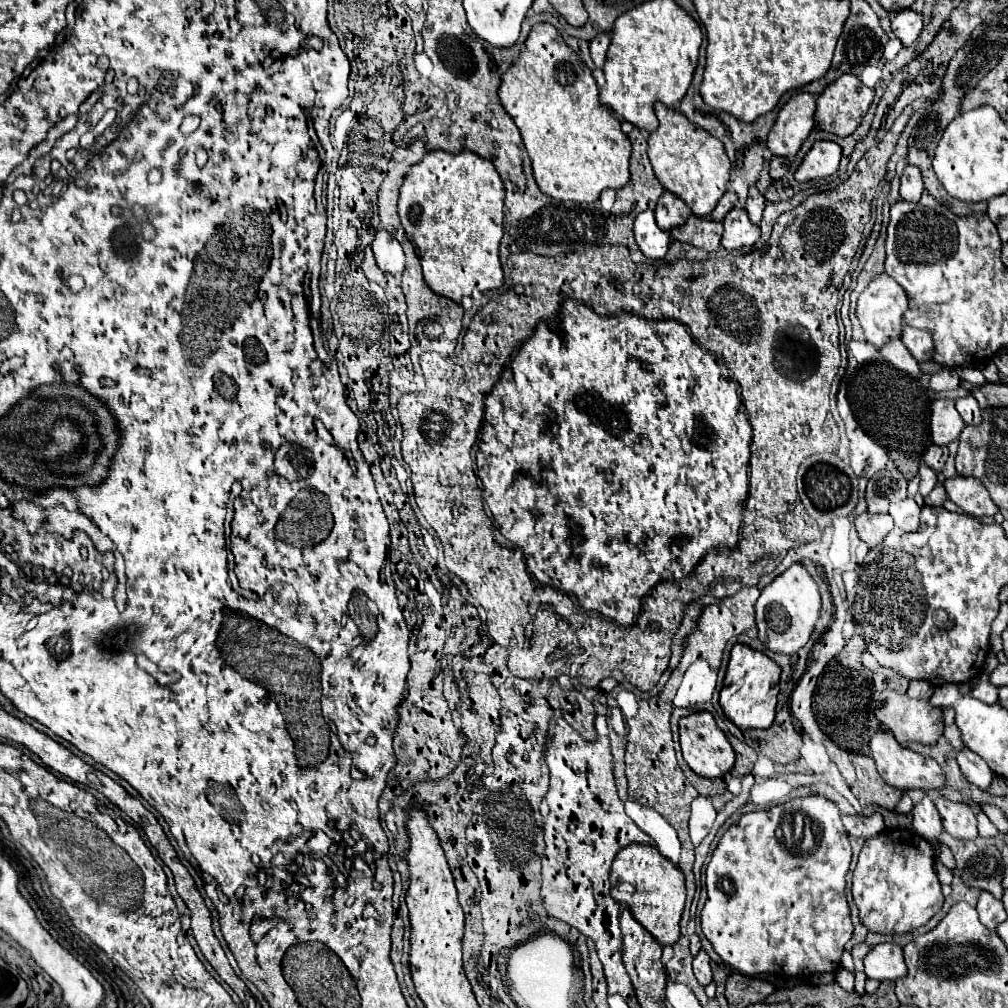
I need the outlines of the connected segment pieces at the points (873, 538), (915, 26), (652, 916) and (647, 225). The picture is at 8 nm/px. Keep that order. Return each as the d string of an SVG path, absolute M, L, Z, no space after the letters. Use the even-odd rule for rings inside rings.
M864 513L862 517L858 517L858 521L854 521L860 539L868 545L868 547L876 547L882 543L882 539L890 533L890 529L894 527L892 517L890 515L870 515Z
M902 9L892 15L892 33L902 41L904 47L910 47L922 31L922 15L912 9Z
M652 845L624 847L612 861L610 883L612 883L612 889L610 889L612 899L616 903L626 903L632 915L636 917L636 921L640 921L640 925L648 929L660 945L672 945L674 941L678 941L680 937L678 923L680 923L684 901L686 901L684 875L674 863L666 861L658 853L658 849L654 849ZM621 883L629 883L634 886L634 891L619 890Z
M642 211L634 219L634 237L644 257L654 259L654 261L662 259L670 245L670 233L658 229L652 211Z

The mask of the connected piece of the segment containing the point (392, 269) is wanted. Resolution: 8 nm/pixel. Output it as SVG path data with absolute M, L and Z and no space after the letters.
M384 229L376 231L376 237L372 241L372 253L374 253L378 267L384 273L390 273L394 277L402 275L402 271L404 271L404 251L402 251L400 243L390 233L386 233Z

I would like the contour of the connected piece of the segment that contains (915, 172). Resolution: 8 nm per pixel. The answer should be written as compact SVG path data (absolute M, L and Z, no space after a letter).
M914 165L904 167L902 175L900 175L900 197L906 201L918 201L918 197L924 191L924 183L920 177L920 169Z

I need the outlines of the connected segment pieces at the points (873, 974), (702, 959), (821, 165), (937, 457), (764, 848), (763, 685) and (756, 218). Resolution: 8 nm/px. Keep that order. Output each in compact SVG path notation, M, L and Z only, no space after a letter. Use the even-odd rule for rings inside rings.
M880 943L864 957L864 973L868 979L900 979L906 971L902 947L896 943Z
M700 951L694 959L694 975L702 987L712 983L712 971L710 971L710 959L704 951Z
M816 141L814 147L806 153L802 165L794 173L798 183L830 177L838 171L842 149L834 141Z
M930 445L928 451L922 455L922 461L934 471L940 471L946 459L948 459L948 447L940 447L940 445Z
M808 795L808 797L800 797L800 799L790 799L782 805L776 805L768 811L754 811L754 813L746 813L740 817L738 823L734 823L720 839L718 847L712 853L712 859L708 863L706 869L706 889L708 889L708 899L704 903L702 915L700 915L700 931L702 935L712 943L712 949L720 955L720 959L730 965L732 969L736 969L742 975L754 977L760 973L784 973L788 977L810 977L816 973L834 973L840 967L840 957L844 953L844 945L850 941L852 937L852 921L850 921L850 907L846 903L846 873L848 873L848 865L850 865L850 841L848 841L848 833L844 831L844 825L840 821L840 813L838 807L828 801L826 797L820 795ZM722 877L728 877L732 881L734 893L728 895L722 889Z
M734 645L730 651L730 663L724 675L724 687L720 691L720 707L724 715L740 729L768 729L776 713L780 667L760 651L748 645Z
M750 185L744 209L746 209L746 213L748 213L748 217L750 217L752 223L760 223L762 211L764 211L764 197L762 197L762 193L754 185Z

